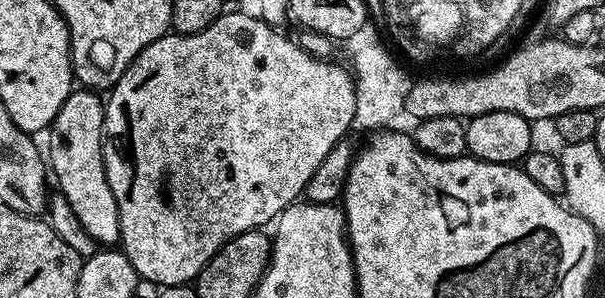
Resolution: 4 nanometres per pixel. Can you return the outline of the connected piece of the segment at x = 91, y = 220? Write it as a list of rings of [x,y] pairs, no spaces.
[[[74,90],[70,97],[60,106],[54,123],[49,129],[50,156],[48,152],[48,168],[58,179],[57,191],[68,198],[68,206],[80,218],[80,226],[100,246],[114,246],[119,243],[120,214],[116,206],[116,198],[112,194],[112,186],[106,181],[106,167],[102,157],[102,127],[104,126],[104,100],[94,90]]]

